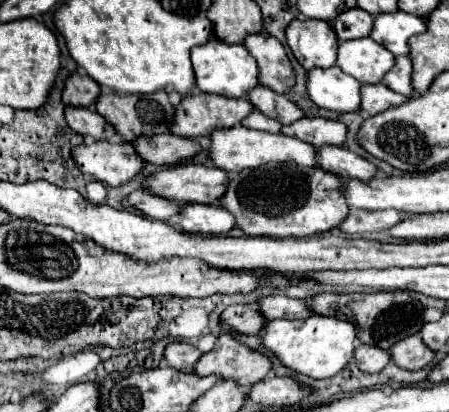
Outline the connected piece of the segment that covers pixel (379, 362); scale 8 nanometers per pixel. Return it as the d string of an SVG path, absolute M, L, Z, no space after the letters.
M361 344L355 350L355 362L363 372L371 372L373 374L373 372L381 372L391 362L391 354L387 350Z

